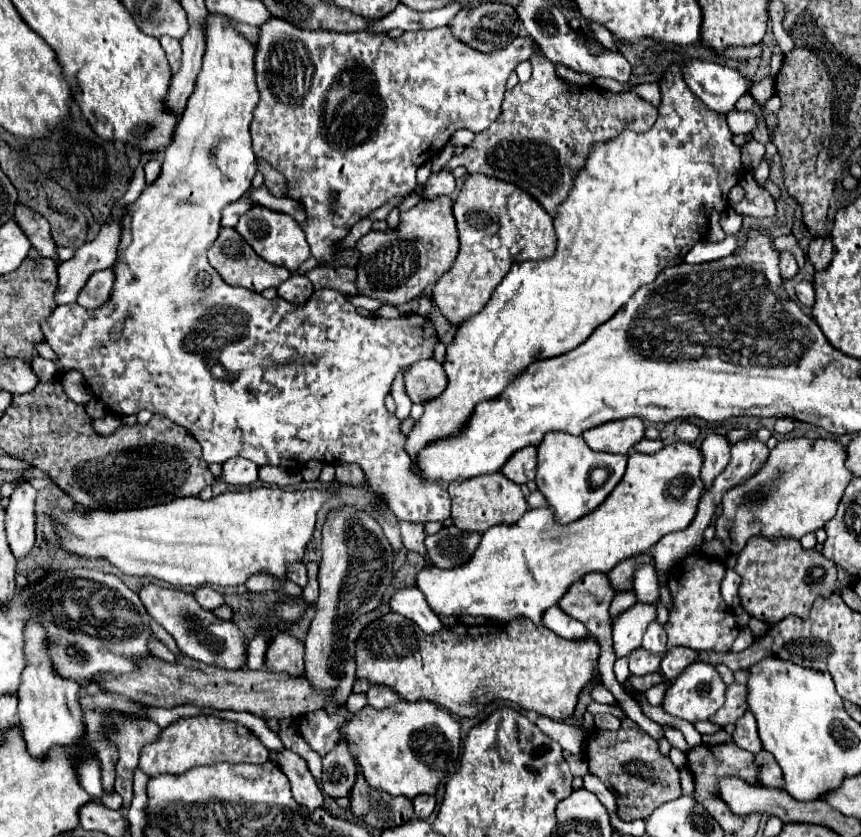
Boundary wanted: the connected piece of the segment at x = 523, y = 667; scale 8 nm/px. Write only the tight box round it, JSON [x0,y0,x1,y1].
[356,612,600,720]

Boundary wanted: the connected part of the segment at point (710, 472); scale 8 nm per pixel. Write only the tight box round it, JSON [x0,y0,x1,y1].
[702,434,730,486]

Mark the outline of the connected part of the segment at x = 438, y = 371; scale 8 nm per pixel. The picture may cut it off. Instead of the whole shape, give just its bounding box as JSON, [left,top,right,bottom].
[404,358,448,404]

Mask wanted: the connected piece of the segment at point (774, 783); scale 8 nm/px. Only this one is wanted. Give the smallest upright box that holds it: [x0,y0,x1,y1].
[756,750,782,788]

